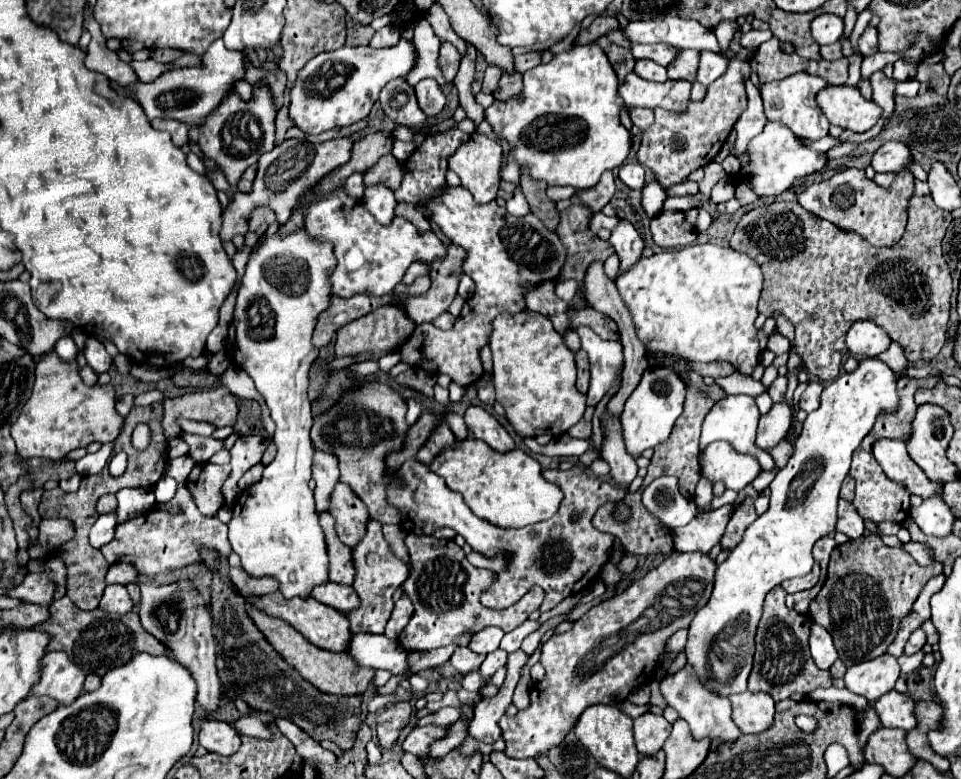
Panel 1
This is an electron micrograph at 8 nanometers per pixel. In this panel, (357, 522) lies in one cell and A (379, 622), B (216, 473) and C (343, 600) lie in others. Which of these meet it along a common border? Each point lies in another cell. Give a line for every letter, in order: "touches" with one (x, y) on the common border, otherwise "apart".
A: touches (362, 537)
B: apart
C: apart

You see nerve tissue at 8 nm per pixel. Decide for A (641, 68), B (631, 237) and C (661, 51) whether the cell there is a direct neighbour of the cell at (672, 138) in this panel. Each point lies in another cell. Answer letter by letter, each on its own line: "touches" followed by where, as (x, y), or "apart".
A: apart
B: apart
C: apart

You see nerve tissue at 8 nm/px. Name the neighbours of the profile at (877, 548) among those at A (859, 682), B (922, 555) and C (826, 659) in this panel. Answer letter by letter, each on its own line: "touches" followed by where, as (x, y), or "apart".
A: touches (865, 660)
B: touches (914, 558)
C: touches (831, 637)

